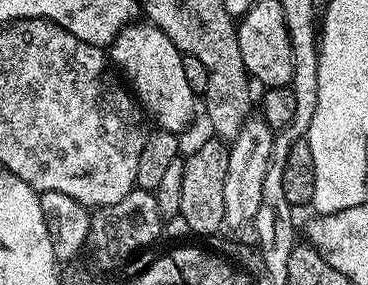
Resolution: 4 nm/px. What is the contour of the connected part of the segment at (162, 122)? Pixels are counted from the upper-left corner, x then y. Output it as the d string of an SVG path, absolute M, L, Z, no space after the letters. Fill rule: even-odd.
M149 22L138 23L128 24L114 37L108 48L109 59L129 91L136 94L137 103L144 109L145 115L149 119L151 116L161 131L182 134L194 116L196 100L196 93L192 86L188 86L188 78L184 78L183 55L164 30Z

